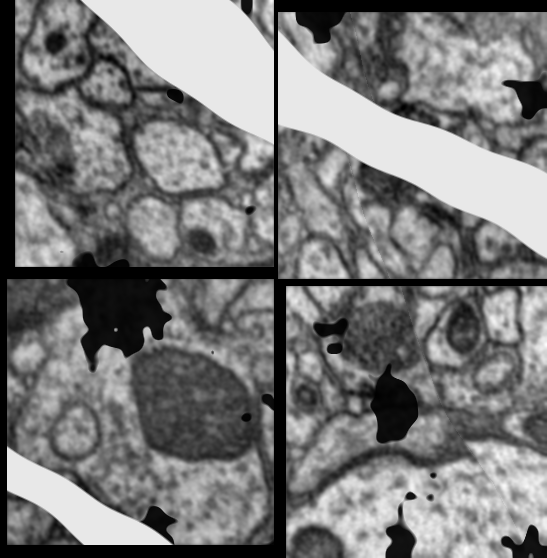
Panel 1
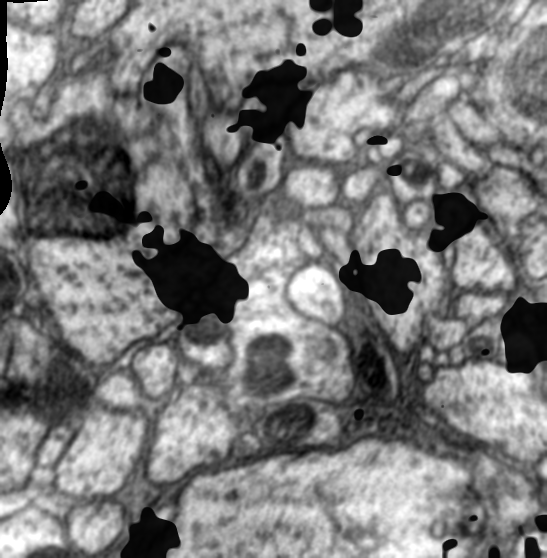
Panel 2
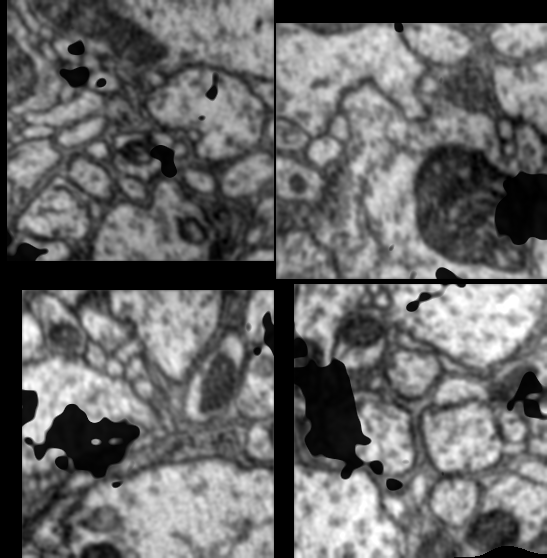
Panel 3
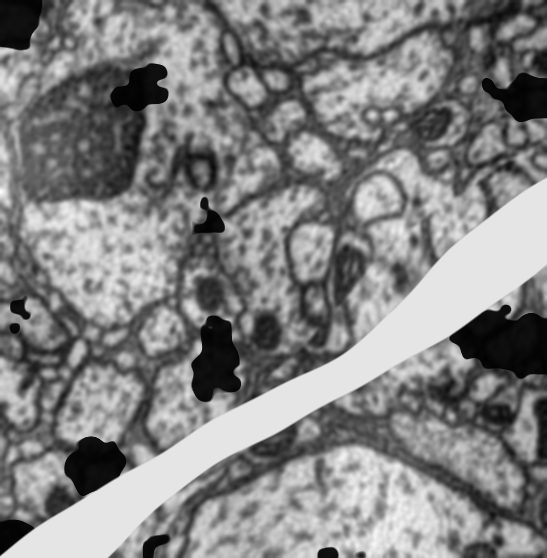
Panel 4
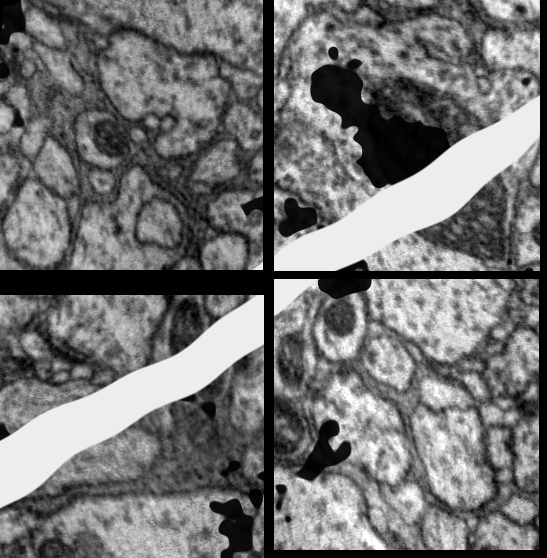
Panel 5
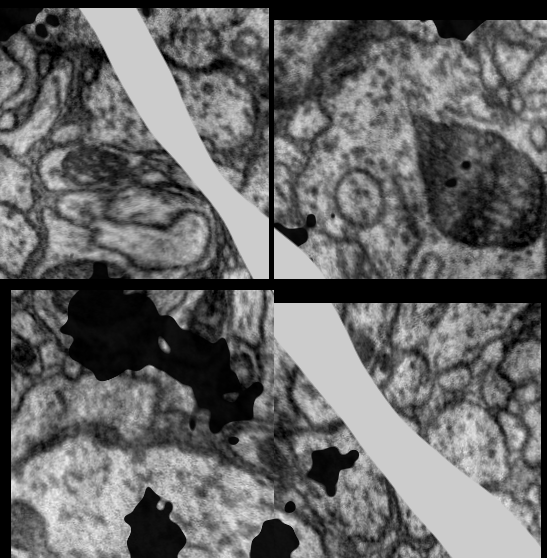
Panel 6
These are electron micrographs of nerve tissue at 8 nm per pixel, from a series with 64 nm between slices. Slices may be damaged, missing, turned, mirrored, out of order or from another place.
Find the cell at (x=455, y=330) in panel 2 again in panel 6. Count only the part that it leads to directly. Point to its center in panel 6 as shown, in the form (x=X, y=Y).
(x=25, y=324)

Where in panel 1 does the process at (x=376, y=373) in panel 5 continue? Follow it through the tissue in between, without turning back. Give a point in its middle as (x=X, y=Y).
(x=109, y=84)

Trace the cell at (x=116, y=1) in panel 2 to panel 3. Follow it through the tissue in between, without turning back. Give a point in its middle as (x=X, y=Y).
(x=434, y=40)

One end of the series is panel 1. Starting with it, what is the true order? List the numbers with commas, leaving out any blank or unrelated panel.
1, 6, 4, 5, 3, 2

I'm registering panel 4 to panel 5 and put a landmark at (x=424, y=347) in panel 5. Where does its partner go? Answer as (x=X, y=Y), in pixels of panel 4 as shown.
(x=128, y=317)

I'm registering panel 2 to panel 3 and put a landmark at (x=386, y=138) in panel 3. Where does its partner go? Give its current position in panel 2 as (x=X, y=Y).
(x=162, y=112)

